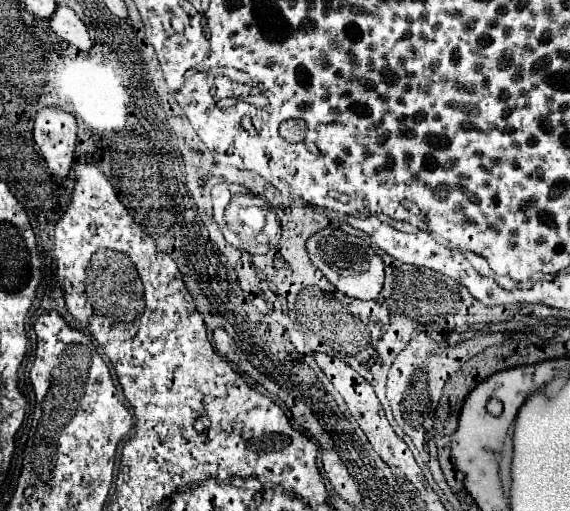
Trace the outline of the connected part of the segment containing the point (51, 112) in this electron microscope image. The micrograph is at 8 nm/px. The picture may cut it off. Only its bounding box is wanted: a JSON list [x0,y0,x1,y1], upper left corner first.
[33,106,75,178]

